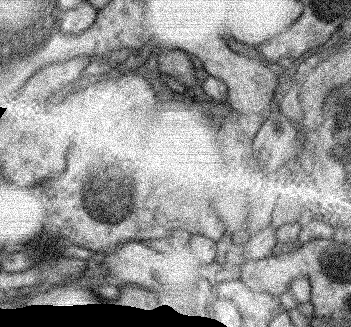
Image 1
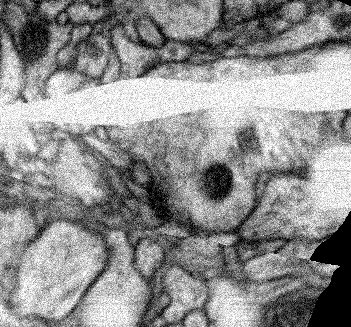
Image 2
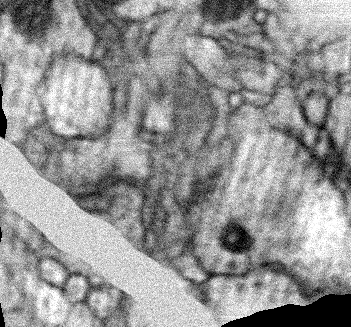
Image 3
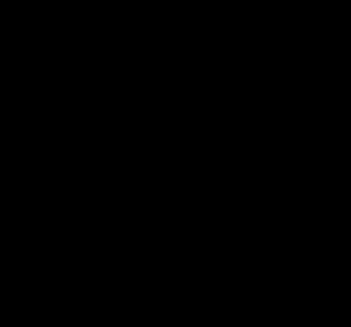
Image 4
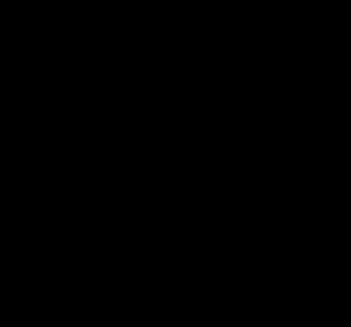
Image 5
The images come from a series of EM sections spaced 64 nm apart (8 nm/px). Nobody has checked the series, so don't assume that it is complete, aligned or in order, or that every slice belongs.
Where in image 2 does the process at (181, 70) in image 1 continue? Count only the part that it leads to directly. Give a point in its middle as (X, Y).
(148, 255)

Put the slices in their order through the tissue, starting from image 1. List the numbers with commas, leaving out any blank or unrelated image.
1, 3, 2

